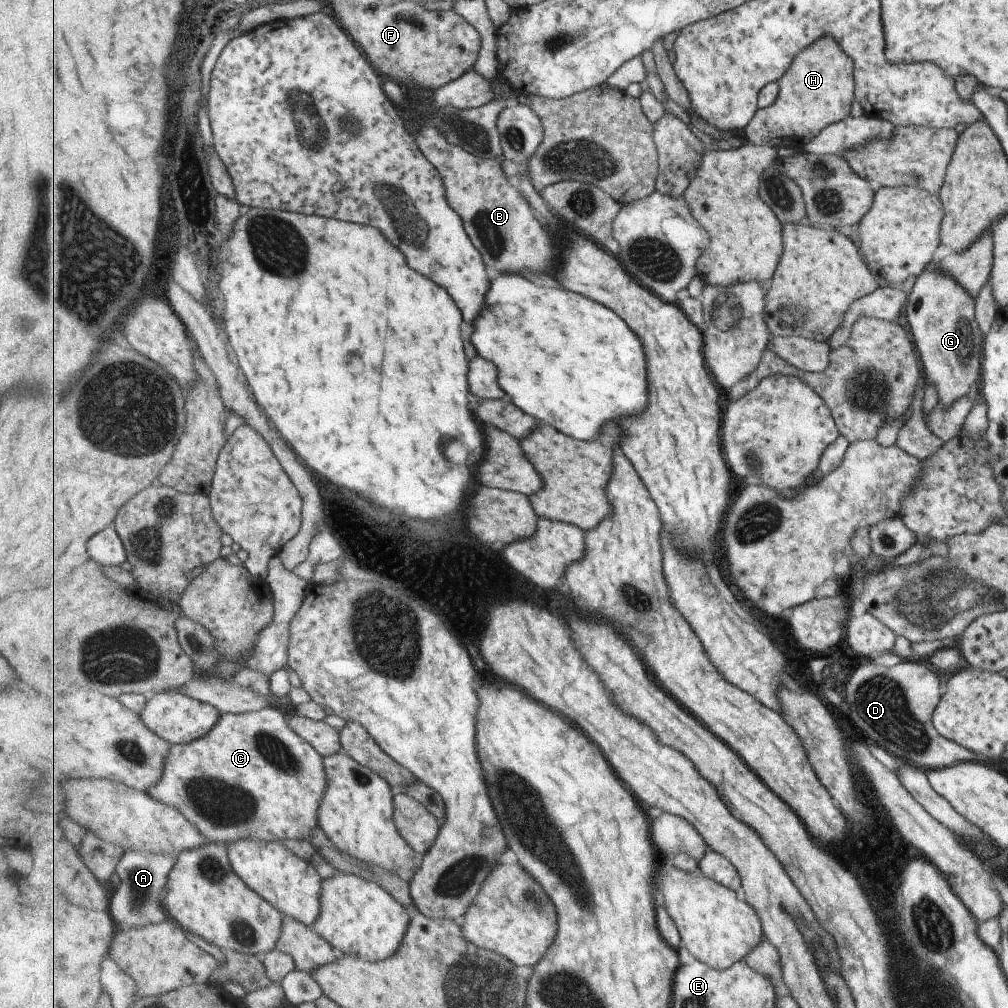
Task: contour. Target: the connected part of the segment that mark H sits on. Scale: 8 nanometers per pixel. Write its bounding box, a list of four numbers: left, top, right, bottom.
[742,37,854,152]

